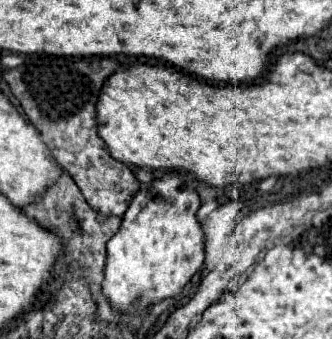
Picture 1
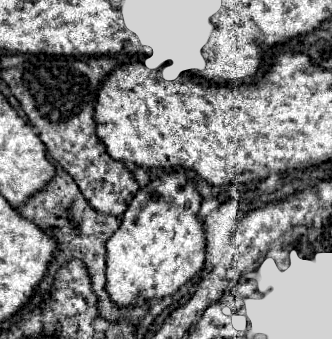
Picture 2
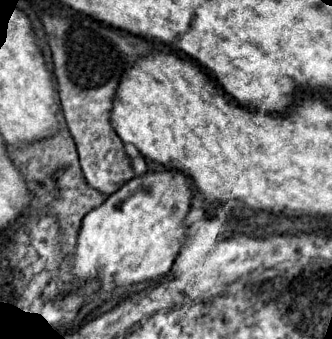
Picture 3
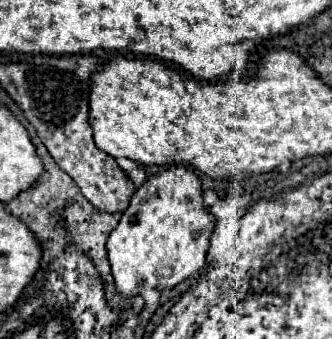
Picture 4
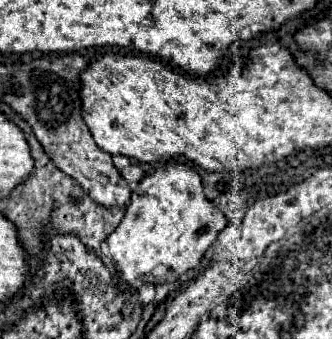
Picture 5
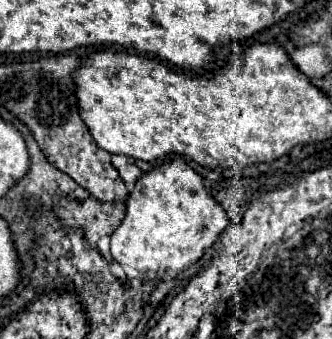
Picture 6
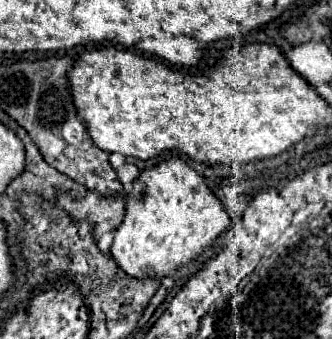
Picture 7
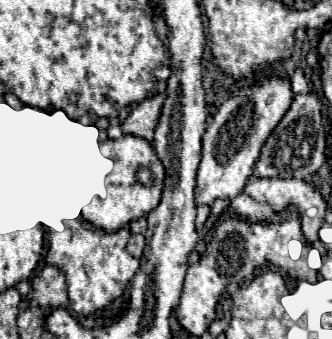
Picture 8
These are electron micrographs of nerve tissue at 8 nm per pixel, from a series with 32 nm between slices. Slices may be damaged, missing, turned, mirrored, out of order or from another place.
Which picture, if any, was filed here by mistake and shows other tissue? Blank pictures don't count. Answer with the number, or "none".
8

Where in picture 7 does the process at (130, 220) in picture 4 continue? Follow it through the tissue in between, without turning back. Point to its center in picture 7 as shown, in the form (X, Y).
(171, 216)

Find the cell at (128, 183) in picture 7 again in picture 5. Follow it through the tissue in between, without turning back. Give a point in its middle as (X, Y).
(133, 174)

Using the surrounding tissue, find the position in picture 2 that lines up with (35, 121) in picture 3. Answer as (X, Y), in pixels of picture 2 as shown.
(26, 171)

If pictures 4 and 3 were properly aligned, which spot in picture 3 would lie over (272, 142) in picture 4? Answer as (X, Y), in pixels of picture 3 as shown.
(275, 182)

